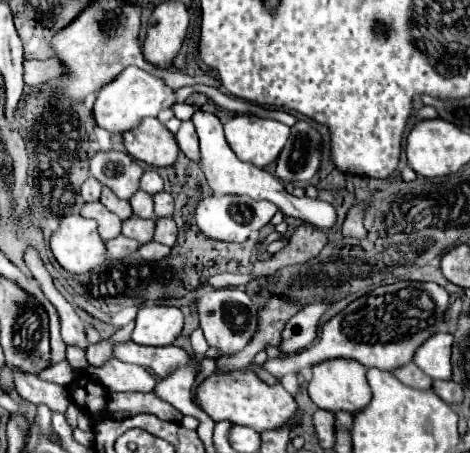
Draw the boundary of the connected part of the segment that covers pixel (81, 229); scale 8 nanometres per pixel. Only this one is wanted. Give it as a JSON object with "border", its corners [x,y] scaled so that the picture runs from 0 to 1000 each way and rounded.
{"border":[[[170,472],[132,481],[128,508],[106,525],[106,552],[149,605],[183,605],[226,574],[226,534],[209,521],[209,494]]]}

